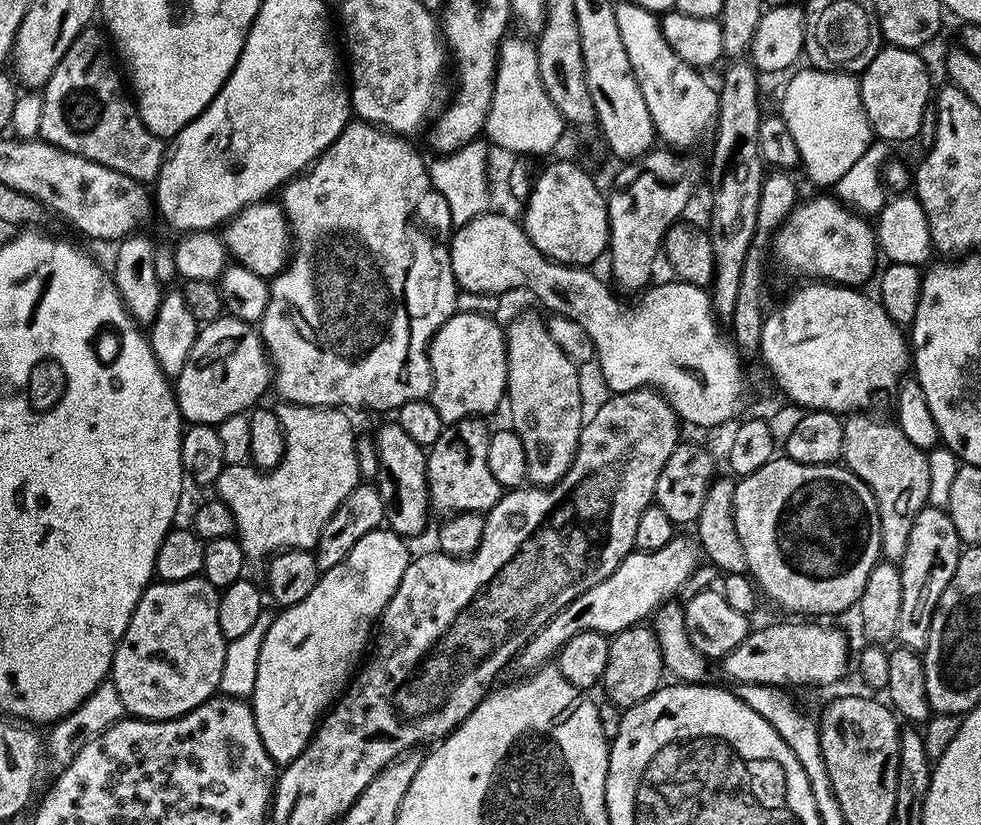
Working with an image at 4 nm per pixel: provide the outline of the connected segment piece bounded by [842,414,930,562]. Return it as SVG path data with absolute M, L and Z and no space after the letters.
M852 414L844 423L843 467L850 469L862 482L866 482L874 494L874 502L878 506L880 519L880 554L885 561L899 562L906 554L906 542L910 542L910 529L914 527L914 518L928 504L930 494L930 466L928 452L914 446L906 434L902 434L899 423L883 424L880 420L867 420L867 415Z

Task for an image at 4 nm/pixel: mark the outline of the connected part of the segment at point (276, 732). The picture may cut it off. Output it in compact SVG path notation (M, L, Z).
M384 526L376 528L359 538L336 566L325 571L302 602L285 607L275 617L266 634L266 642L262 642L262 654L258 654L258 678L254 682L250 703L262 746L266 746L277 766L289 764L298 758L298 754L302 754L302 750L312 740L318 721L348 687L350 677L357 671L369 647L374 625L384 613L394 590L398 590L402 574L406 574L409 559L405 537L397 536Z

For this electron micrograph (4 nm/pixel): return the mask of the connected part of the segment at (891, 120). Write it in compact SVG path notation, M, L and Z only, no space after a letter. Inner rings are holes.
M881 47L880 52L859 73L860 97L866 110L866 118L870 122L873 133L881 141L912 140L920 132L920 119L924 116L924 107L929 107L930 92L928 84L920 80L919 51L911 48Z

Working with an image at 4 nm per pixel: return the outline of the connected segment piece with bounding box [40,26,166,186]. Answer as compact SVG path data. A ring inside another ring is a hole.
M96 26L85 28L82 34L78 34L78 38L74 38L70 50L62 54L62 62L58 62L54 74L50 74L47 84L42 89L44 101L40 136L55 148L61 148L70 154L78 154L90 162L98 162L110 170L118 170L148 186L151 185L151 180L152 183L159 181L160 167L164 165L166 155L166 144L142 122L133 97L126 91L125 81L123 84L116 73L117 61L114 59L109 37L101 29L100 32Z

